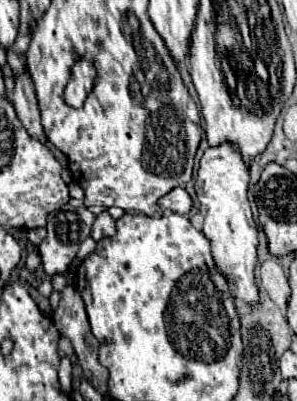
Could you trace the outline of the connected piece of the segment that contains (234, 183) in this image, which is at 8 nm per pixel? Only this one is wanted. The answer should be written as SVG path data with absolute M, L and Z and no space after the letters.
M219 143L217 147L207 147L201 163L199 173L195 181L195 193L199 199L199 213L203 215L203 233L211 243L213 259L221 273L229 273L235 281L235 299L243 301L247 305L255 305L259 291L255 287L255 263L257 263L257 229L253 221L253 213L247 199L247 185L249 185L249 169L241 157L241 151L235 143Z

